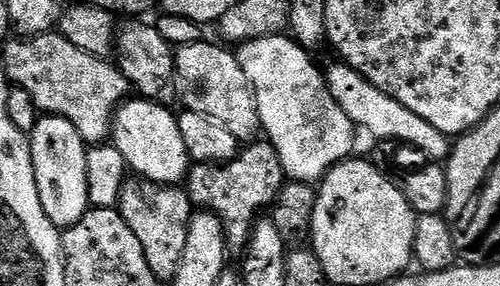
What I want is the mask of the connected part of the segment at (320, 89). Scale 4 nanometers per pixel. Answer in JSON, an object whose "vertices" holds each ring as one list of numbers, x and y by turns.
{"vertices":[[285,34,247,40,238,48,235,55,257,98,264,135,278,152,290,181,320,182,335,165,354,155,355,125,330,96,306,49]]}

